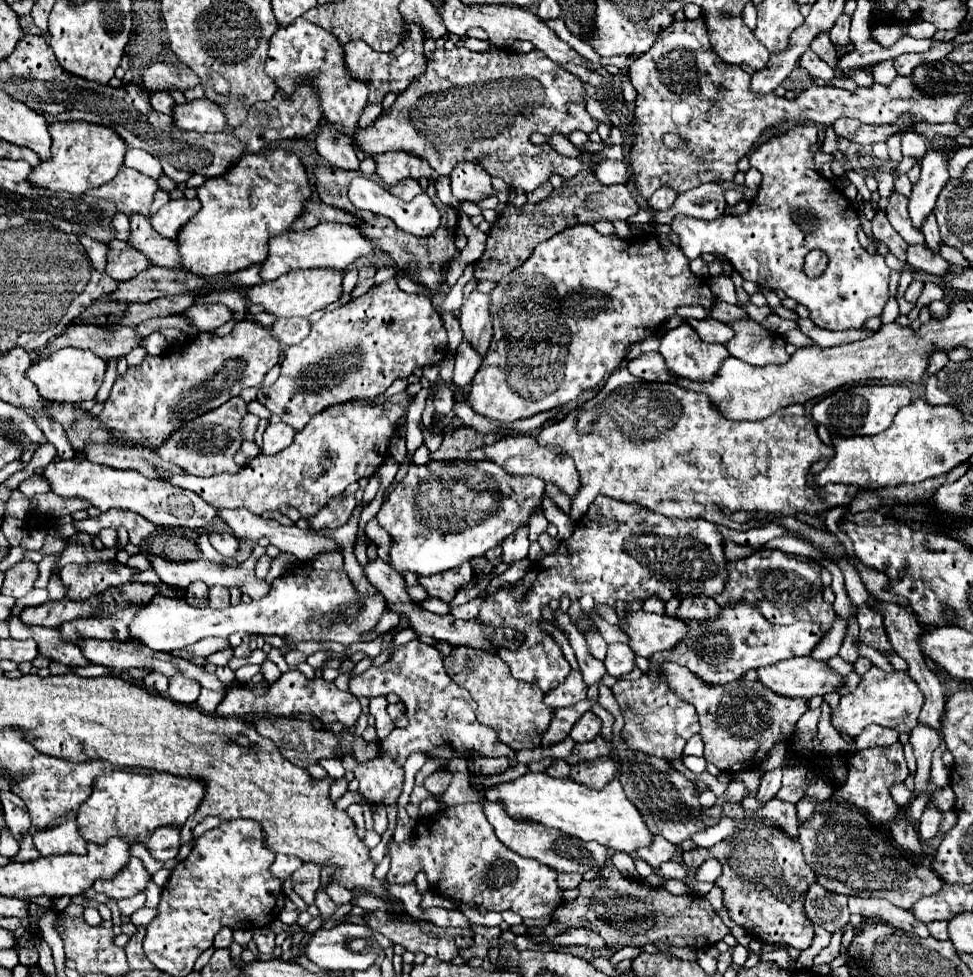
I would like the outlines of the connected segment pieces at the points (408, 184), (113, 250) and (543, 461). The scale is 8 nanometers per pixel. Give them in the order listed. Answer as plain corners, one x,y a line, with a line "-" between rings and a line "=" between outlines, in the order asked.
409,179
409,181
401,181
401,183
397,183
395,187
387,187
393,195
397,195
397,197
401,197
401,199
413,199
415,195
419,195
421,191
423,191
423,187
417,183
417,181
413,181
413,179
=
111,241
107,253
107,269
105,269
109,277
117,281
127,281
149,267
151,267
149,259
133,245
127,245
127,241
=
503,433
503,437
499,437
495,443
491,445
483,445
485,457
493,463
497,463
499,467
503,467
509,475
513,477
525,477
525,475
533,475
539,477
543,481
553,483
559,491
563,491
569,499
575,499
577,489
581,487
579,483
579,473
575,469
575,463
569,455
557,453
551,447
541,447
537,443
535,437
531,435
523,435
523,433

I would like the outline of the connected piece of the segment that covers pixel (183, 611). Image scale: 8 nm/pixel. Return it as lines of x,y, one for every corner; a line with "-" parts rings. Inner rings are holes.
309,565
309,575
289,571
273,581
273,587
265,597
253,599
249,603
237,603
237,605
231,605
221,611
211,609
211,607
197,609
197,607
191,607
183,599
165,597
165,595
157,593
153,597
153,601
147,605
147,609
137,613
137,617
129,625
129,631
135,639
139,639
141,644
154,651
165,653
193,645
199,639
209,637
209,635
229,637
235,631
247,631
253,635
277,635
281,639
295,641
295,643
299,643
299,641
325,641
325,643
335,641
335,643
351,645
351,643
363,641
363,635
367,635
371,629
375,629
381,615
385,613
385,609
387,609
385,597
381,593
375,593
371,599
365,599
355,589
355,585
351,583
345,569
317,571
-
347,599
361,601
361,611
355,615
353,621
335,613
335,609
341,609
-
329,615
333,615
331,625
321,627
319,619
329,617

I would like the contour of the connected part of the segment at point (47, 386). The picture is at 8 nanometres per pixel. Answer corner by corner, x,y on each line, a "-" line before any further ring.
65,347
59,351
49,353
49,357
39,359
33,363
27,371
25,377
35,383
37,391
41,397
49,401
71,401
71,403
81,403
87,399
93,399
97,389
101,387
103,375
105,375
105,359
97,357
95,353
89,353
87,349
75,349
75,347

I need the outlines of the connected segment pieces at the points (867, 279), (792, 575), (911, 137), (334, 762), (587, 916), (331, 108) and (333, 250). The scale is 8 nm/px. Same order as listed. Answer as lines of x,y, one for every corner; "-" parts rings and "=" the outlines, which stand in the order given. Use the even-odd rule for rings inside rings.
813,123
793,125
789,131
771,137
753,149
749,161
755,169
761,171
763,181
757,191
757,197
749,203
749,211
745,215
721,215
713,221
691,219
681,215
671,221
671,229
679,235
679,247
687,259
697,259
703,253
719,253
731,261
735,271
745,281
753,281
763,289
781,289
787,293
787,297
805,305
811,311
811,321
817,327
829,331
857,329
863,327
869,317
883,313
883,307
889,301
891,269
885,265
885,259
881,255
871,255
861,247
857,239
857,229
861,225
857,205
851,207
851,203
839,191
835,193
833,183
823,179
815,171
809,147
819,141
817,131
817,125
-
811,249
821,249
829,257
829,267
817,279
809,279
803,273
803,259
=
765,549
729,563
729,585
725,585
725,593
721,593
721,597
715,597
715,601
725,609
735,607
737,603
749,603
771,625
791,625
799,619
817,621
821,625
821,631
827,633
835,621
835,611
831,603
823,601
823,587
819,579
821,569
823,567
809,557
=
907,129
907,131
903,131
901,151
903,151
903,155
913,155
913,157
921,159
927,151
927,143
925,143
923,135
919,135
915,129
=
333,757
333,759
329,759
329,761
321,761
321,767
323,767
323,769
329,773
329,777
333,777
333,779
341,779
341,777
345,775
345,769
343,769
339,757
=
611,861
601,869
601,877
581,881
579,895
573,901
563,901
553,911
551,923
543,927
545,937
553,937
569,927
589,927
599,933
611,951
619,951
625,945
647,945
657,939
667,941
671,947
707,947
721,941
729,929
713,907
697,895
671,895
663,887
649,887
641,881
633,881
621,875
=
299,17
289,27
279,27
269,43
265,73
275,81
277,89
285,99
291,99
301,83
313,85
315,95
319,97
323,121
337,131
351,135
359,127
359,117
367,105
369,81
359,81
349,73
343,45
325,29
305,21
303,17
=
321,223
305,231
289,231
285,235
277,235
269,239
269,255
263,263
263,279
271,281
285,273
299,271
299,269
333,269
345,271
361,259
375,261
381,257
383,251
361,231
353,225
339,225
339,223

